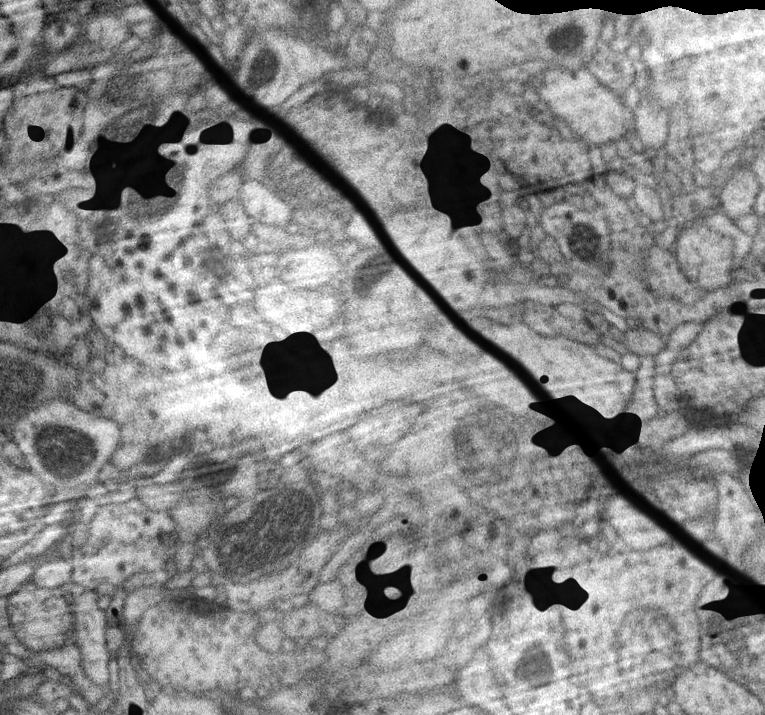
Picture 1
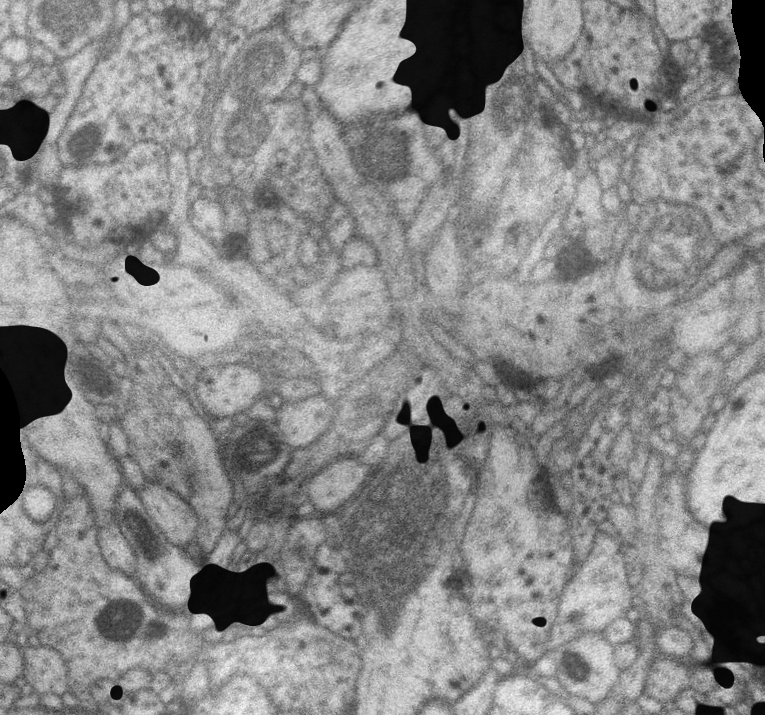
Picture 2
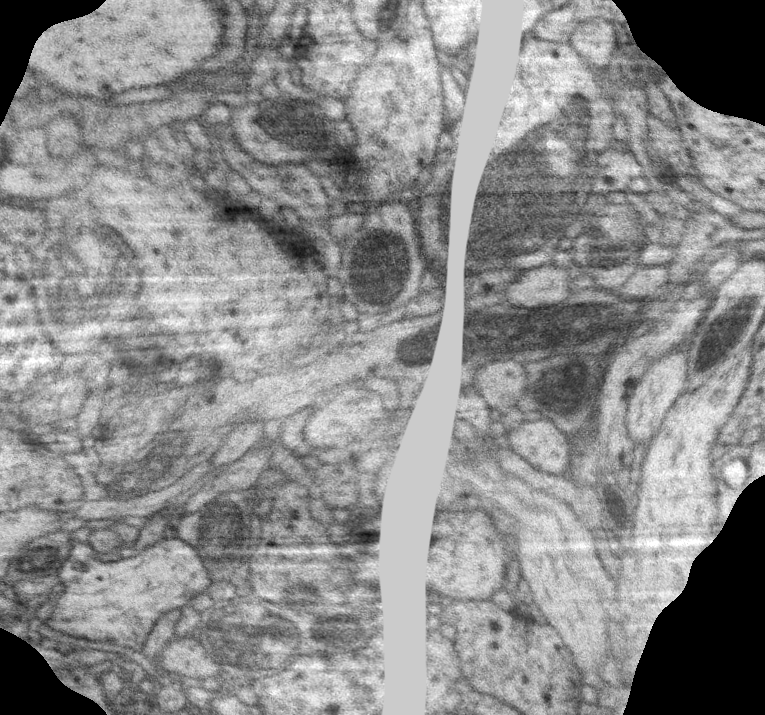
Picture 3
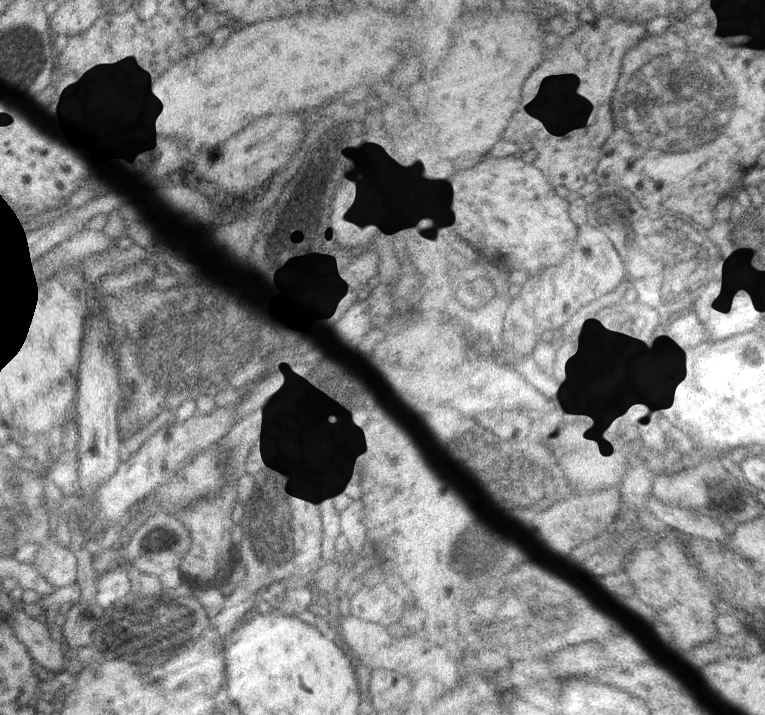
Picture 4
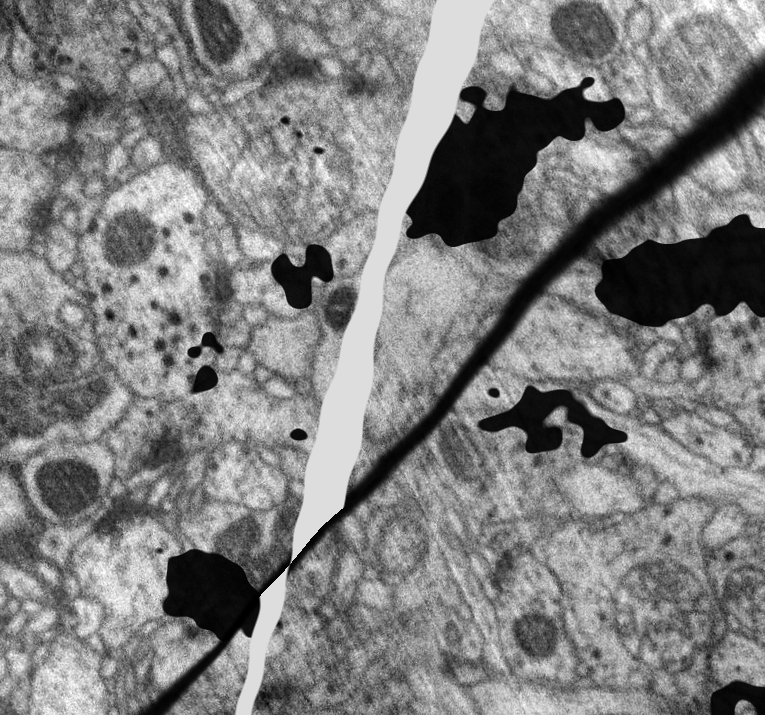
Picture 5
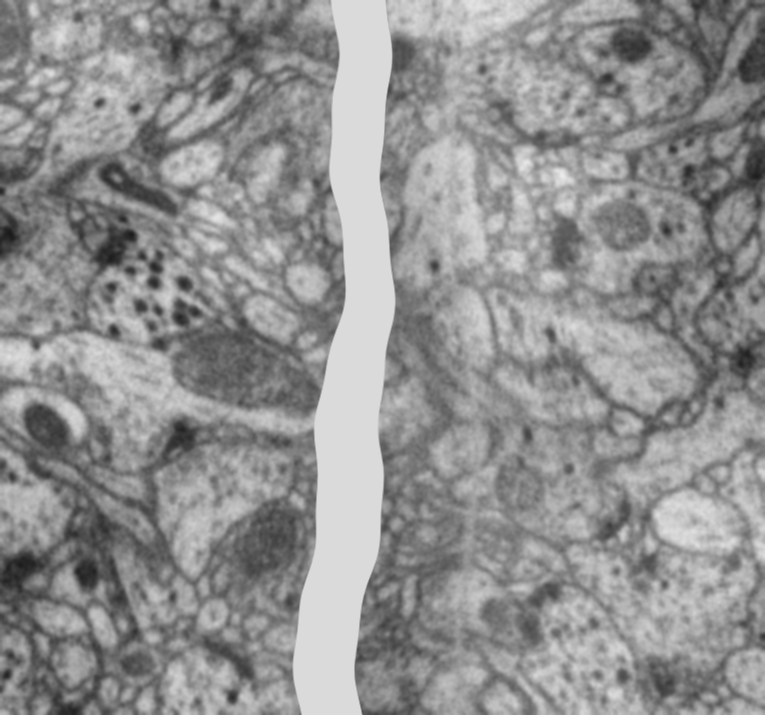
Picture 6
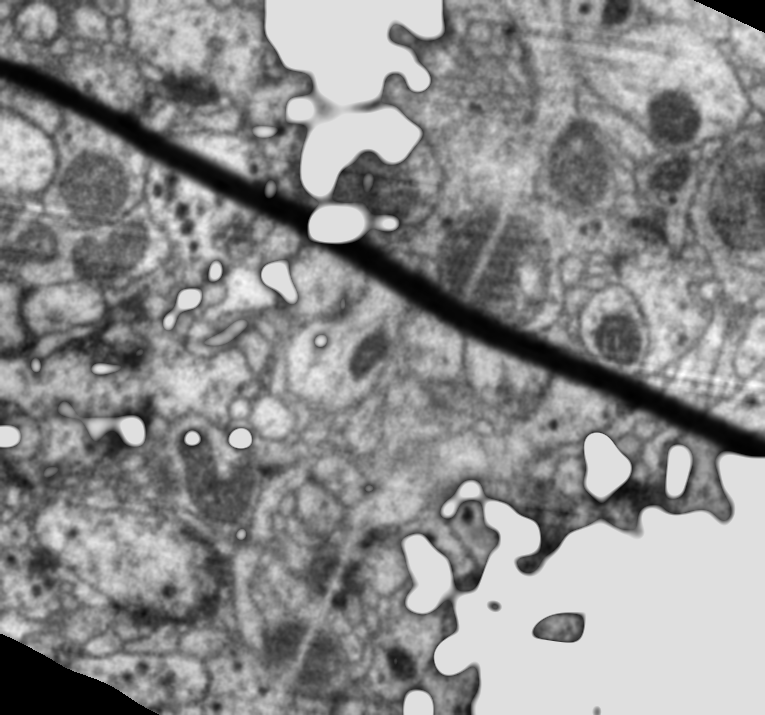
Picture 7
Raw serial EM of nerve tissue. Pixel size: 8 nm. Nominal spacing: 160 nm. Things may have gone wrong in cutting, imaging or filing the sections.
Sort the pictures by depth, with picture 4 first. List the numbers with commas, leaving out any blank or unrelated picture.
4, 3, 2, 6, 1, 5, 7

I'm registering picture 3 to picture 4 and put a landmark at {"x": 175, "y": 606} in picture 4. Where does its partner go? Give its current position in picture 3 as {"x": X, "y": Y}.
{"x": 317, "y": 0}

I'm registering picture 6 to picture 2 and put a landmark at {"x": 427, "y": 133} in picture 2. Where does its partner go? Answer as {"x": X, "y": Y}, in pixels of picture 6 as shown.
{"x": 605, "y": 405}

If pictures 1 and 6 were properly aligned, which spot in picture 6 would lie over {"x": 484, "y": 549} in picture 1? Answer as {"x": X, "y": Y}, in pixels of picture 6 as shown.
{"x": 517, "y": 558}

